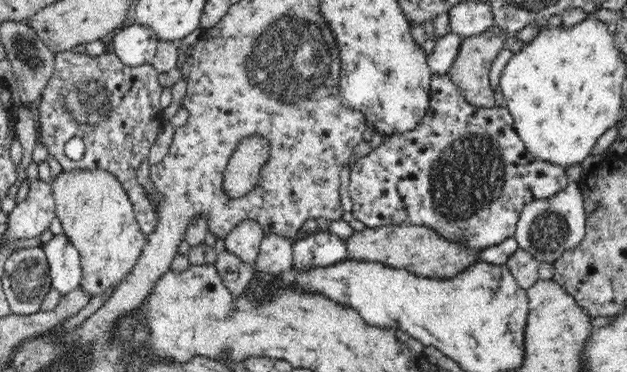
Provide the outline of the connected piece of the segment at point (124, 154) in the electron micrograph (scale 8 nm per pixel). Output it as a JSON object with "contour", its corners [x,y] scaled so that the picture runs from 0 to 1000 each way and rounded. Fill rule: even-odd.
{"contour":[[[107,134],[89,142],[86,161],[85,202],[65,255],[64,376],[102,460],[164,454],[179,465],[212,540],[225,621],[244,626],[254,581],[220,487],[219,454],[234,427],[262,328],[263,288],[255,274],[262,234],[250,215],[252,191],[241,172],[206,180],[180,137],[142,153]],[[113,368],[129,368],[136,384],[136,414],[126,433],[112,430],[100,409]]]}

